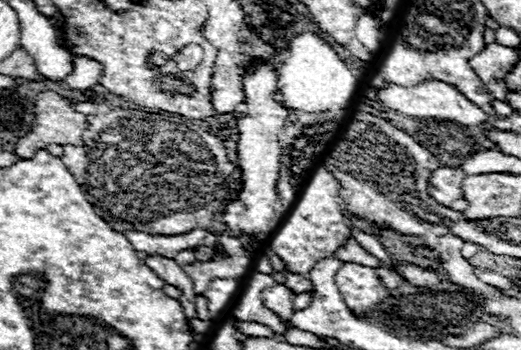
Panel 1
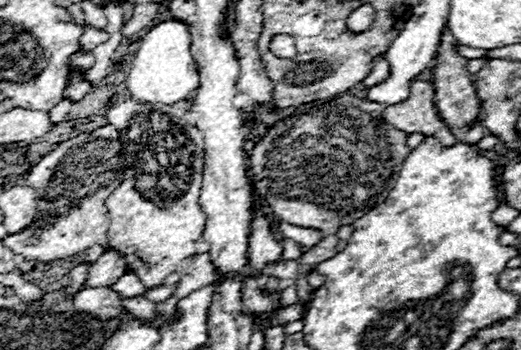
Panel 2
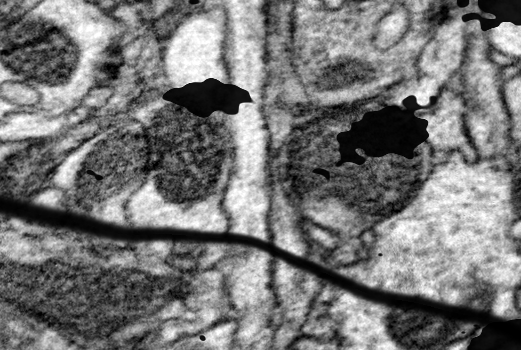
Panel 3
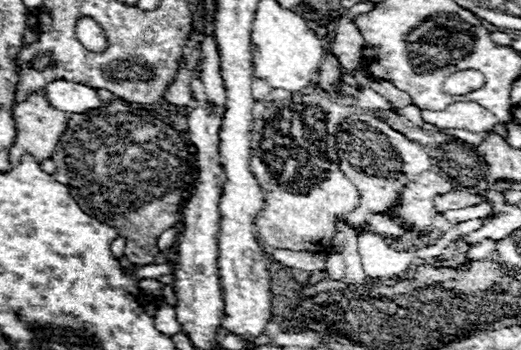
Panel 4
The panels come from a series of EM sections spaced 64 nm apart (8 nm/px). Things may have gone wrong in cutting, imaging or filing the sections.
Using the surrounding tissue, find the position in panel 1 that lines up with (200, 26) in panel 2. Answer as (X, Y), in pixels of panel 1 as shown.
(276, 32)

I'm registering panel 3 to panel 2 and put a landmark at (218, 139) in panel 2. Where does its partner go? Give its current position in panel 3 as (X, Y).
(245, 139)

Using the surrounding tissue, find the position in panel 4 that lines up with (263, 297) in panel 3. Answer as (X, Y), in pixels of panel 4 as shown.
(232, 325)

